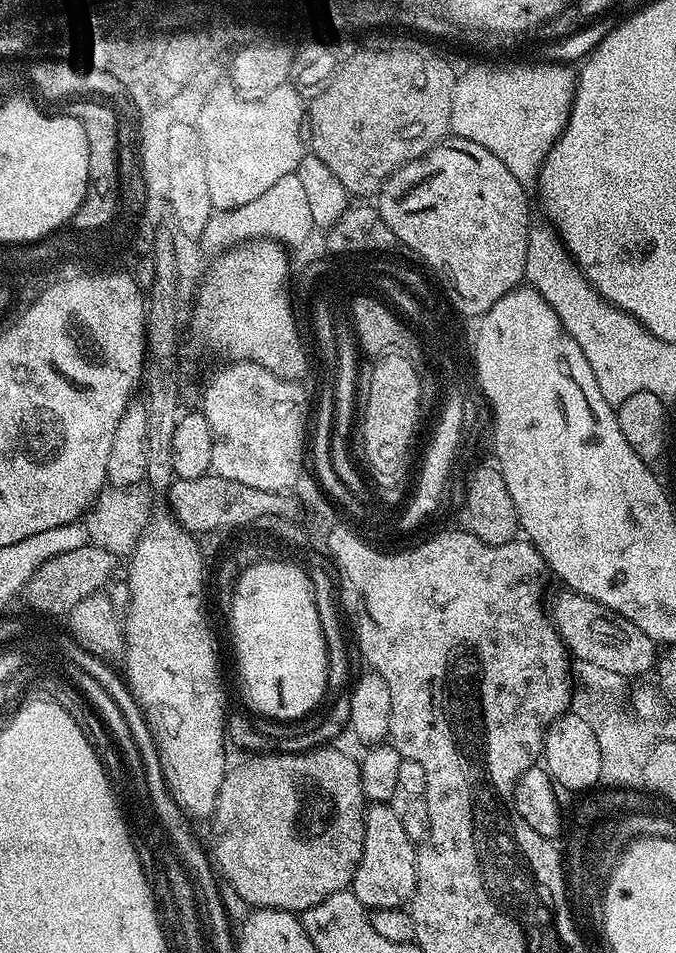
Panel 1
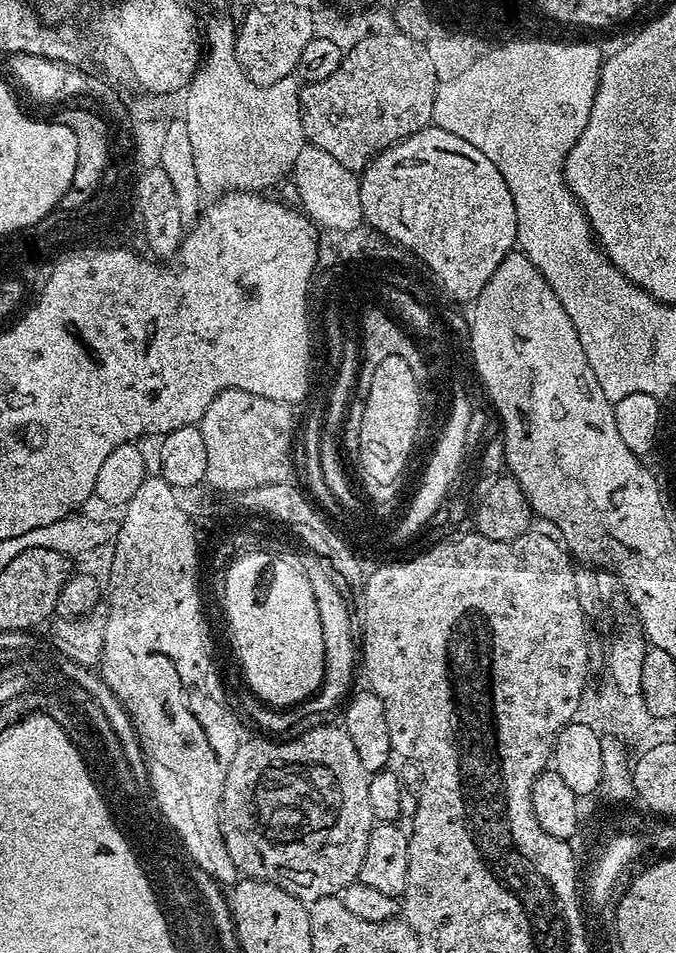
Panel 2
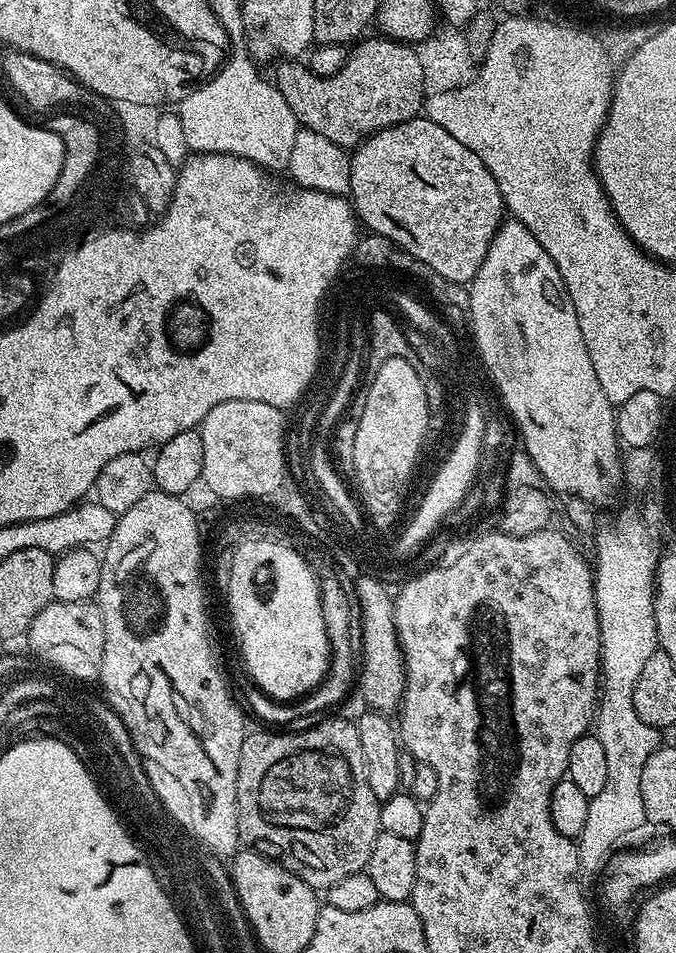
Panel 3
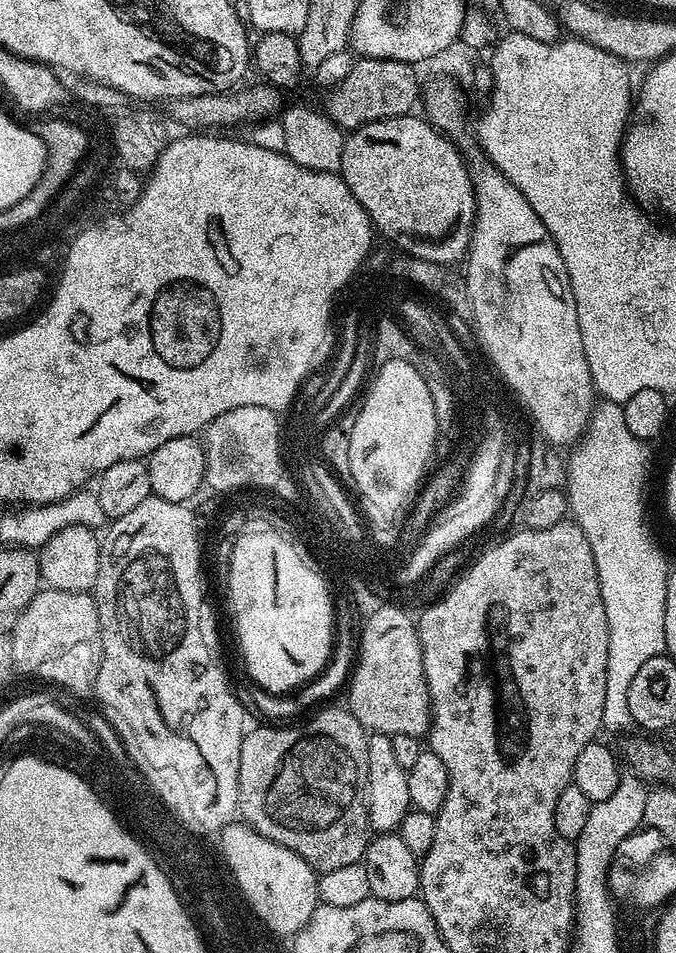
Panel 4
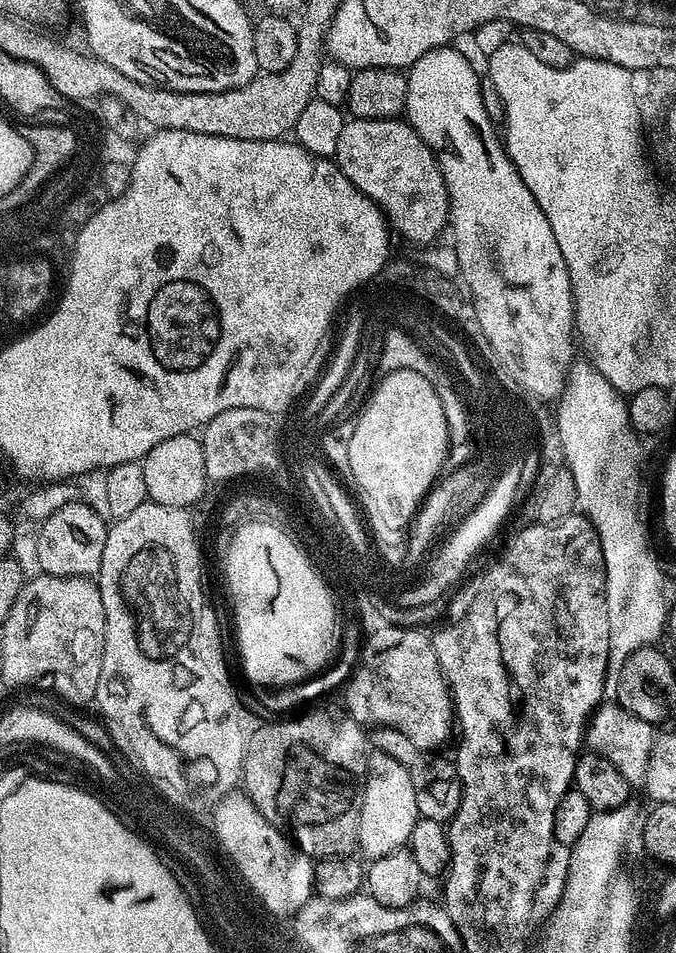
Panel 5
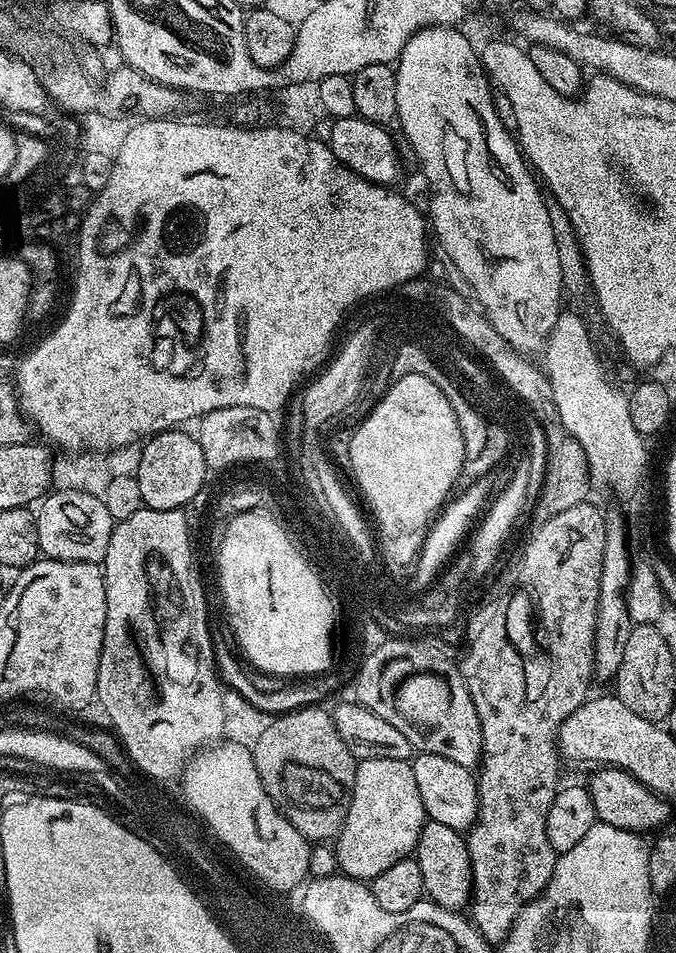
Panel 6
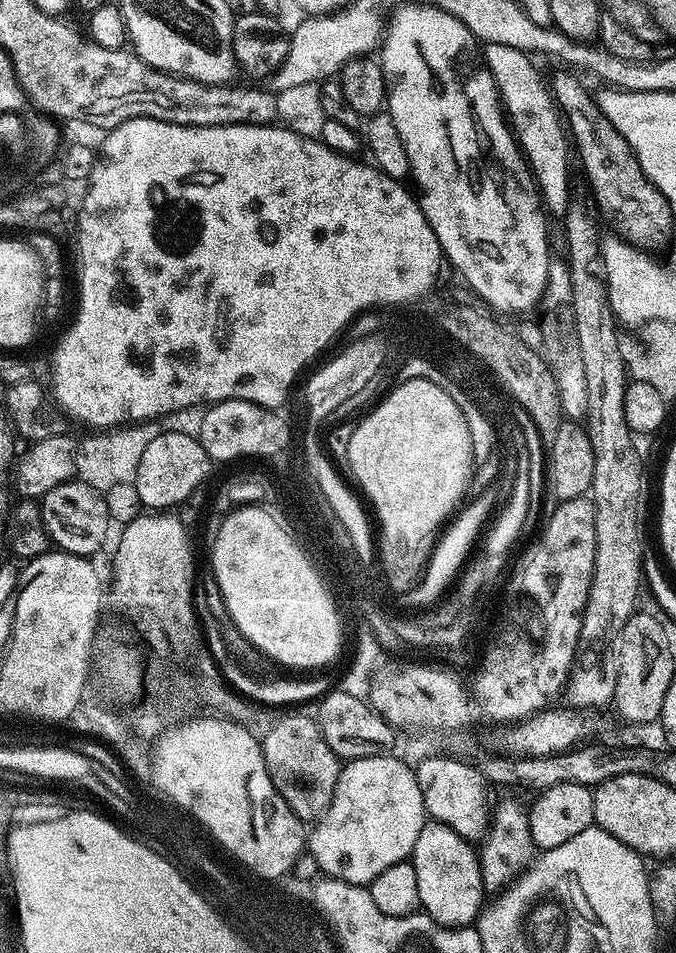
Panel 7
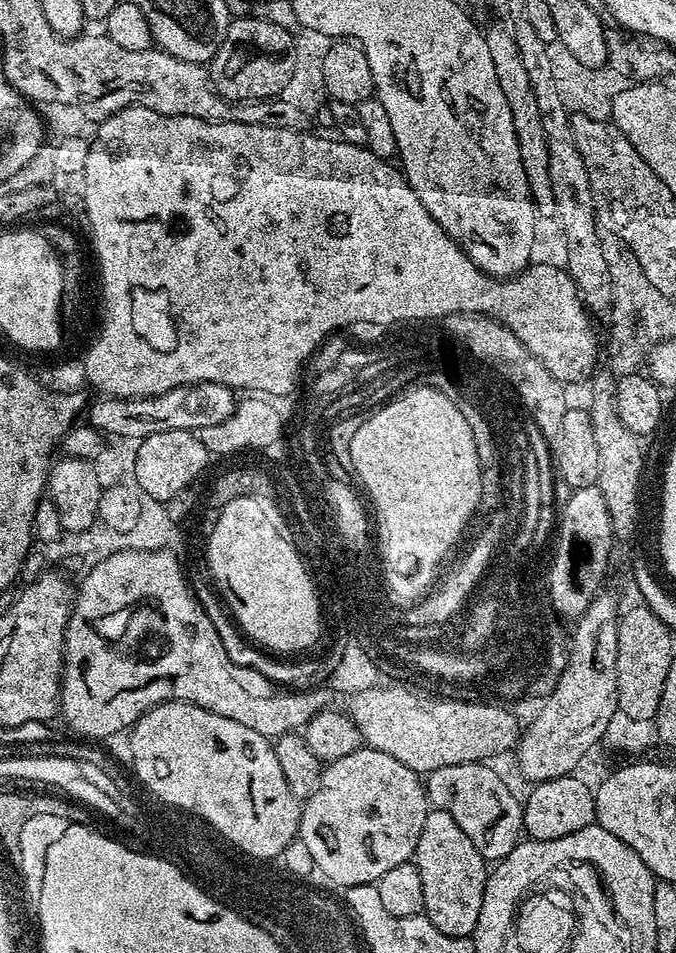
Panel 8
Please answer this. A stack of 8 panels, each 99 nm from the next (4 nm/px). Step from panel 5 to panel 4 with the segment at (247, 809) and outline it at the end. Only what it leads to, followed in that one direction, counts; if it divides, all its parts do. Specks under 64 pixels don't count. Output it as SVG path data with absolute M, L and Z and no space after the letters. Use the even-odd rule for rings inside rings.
M230 822L226 830L226 850L228 857L234 858L236 875L241 875L243 882L250 890L252 900L258 902L260 913L255 916L257 921L272 924L274 931L279 930L284 936L292 936L299 928L303 928L318 907L316 895L317 873L294 850L258 834L249 824L243 822Z

